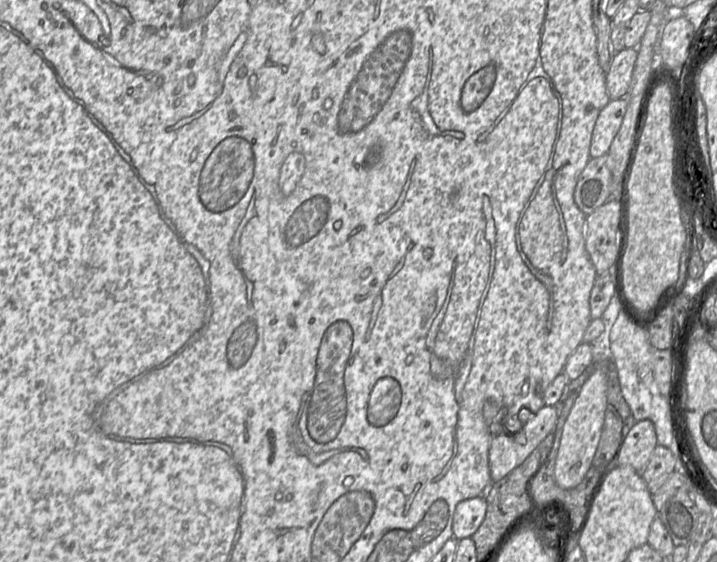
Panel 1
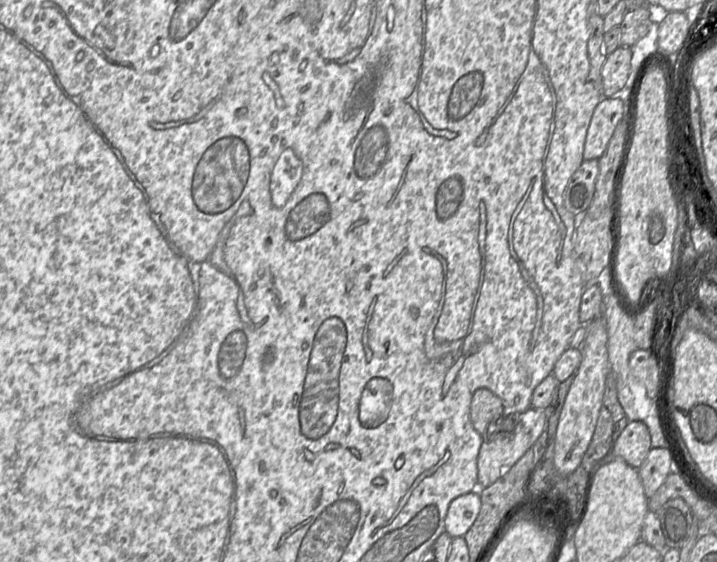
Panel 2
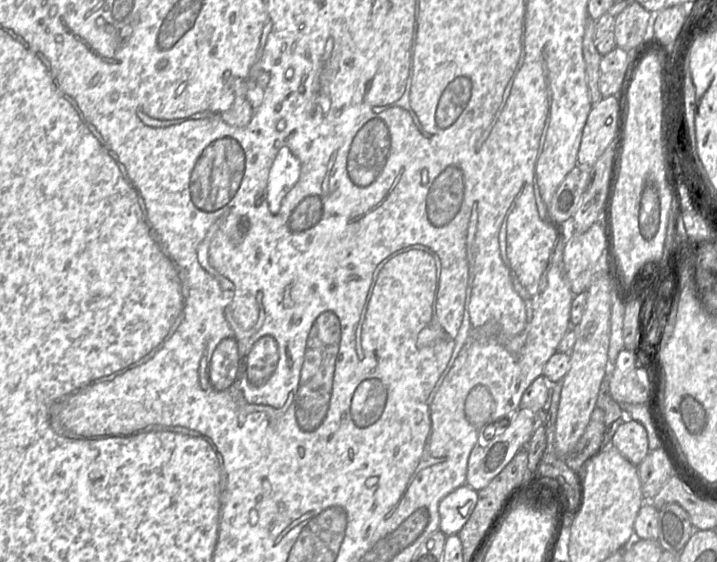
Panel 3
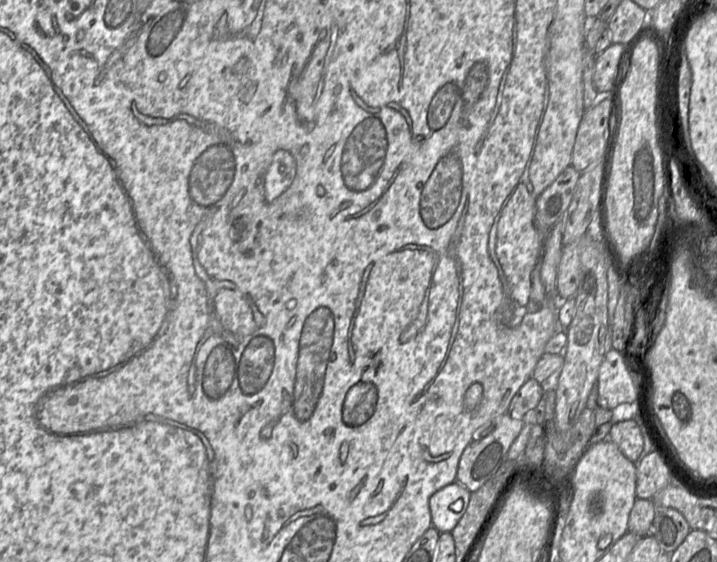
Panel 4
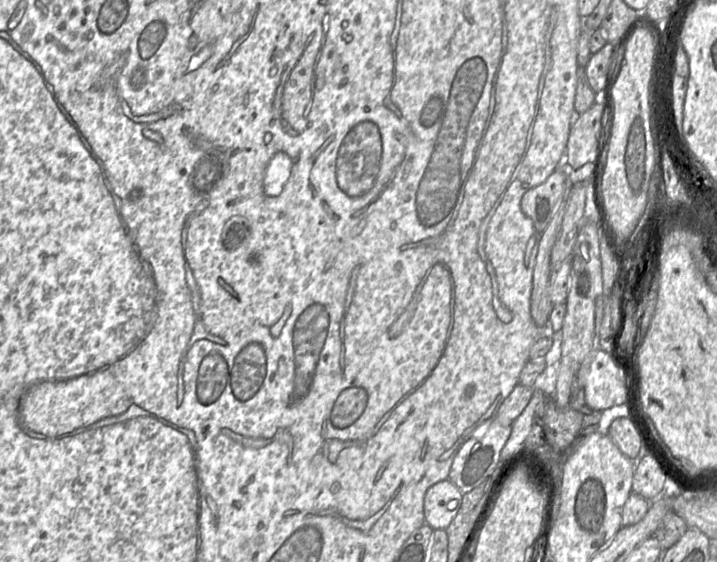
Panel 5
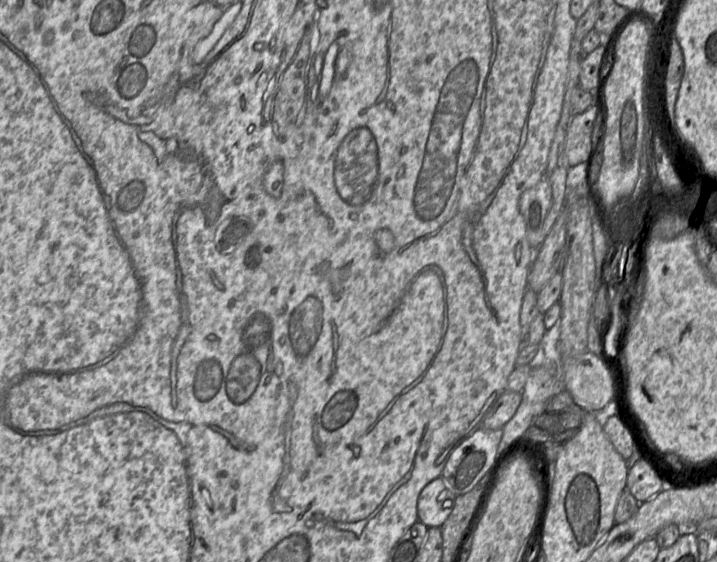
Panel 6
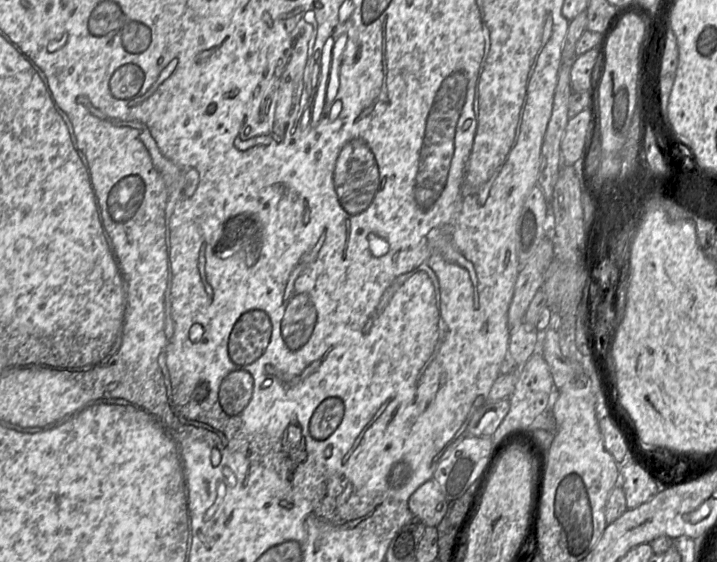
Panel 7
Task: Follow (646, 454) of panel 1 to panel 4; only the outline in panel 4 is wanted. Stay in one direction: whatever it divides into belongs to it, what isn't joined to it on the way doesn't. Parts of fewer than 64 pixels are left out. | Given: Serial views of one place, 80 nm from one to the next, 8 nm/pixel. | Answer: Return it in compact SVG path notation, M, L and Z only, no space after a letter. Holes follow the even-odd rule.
M632 420L620 421L612 425L608 439L633 463L642 457L644 439L638 423Z

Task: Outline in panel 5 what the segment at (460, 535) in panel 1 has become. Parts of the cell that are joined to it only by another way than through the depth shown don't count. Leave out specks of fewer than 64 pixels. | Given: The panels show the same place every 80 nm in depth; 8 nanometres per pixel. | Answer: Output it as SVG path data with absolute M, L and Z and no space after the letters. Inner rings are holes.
M449 479L428 488L424 496L425 523L432 529L445 530L457 514L463 493Z

